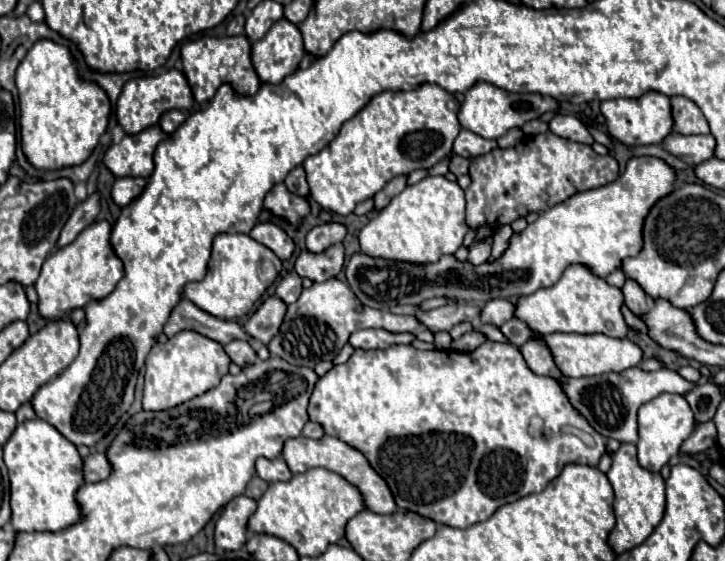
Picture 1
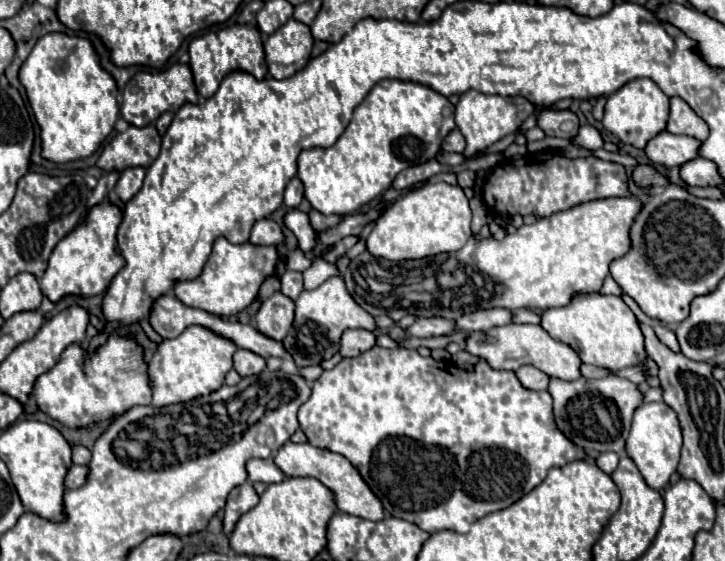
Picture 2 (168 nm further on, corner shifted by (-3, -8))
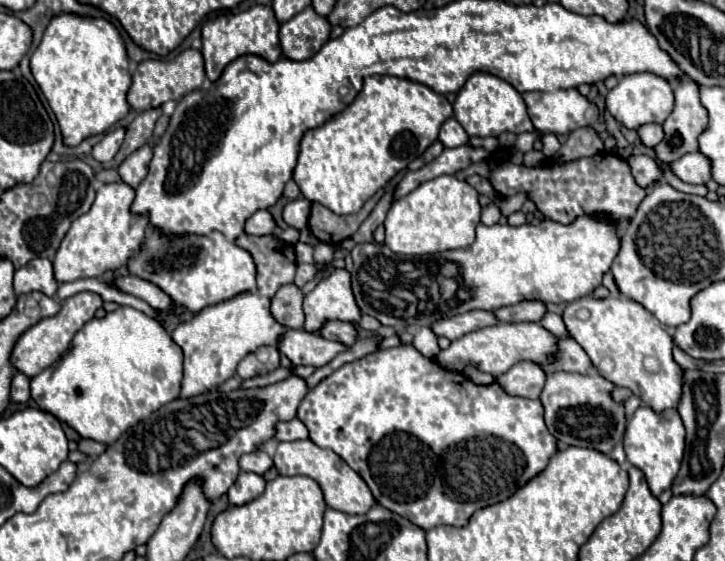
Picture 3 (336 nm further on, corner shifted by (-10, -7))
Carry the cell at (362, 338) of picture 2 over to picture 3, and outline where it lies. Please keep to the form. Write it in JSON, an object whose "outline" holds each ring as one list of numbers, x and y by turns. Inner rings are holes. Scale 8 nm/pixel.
{"outline":[[329,321,323,325,323,329,319,331,321,337,337,341,337,343,347,343,347,347,351,347,357,339,359,333,351,323,343,323,343,321]]}

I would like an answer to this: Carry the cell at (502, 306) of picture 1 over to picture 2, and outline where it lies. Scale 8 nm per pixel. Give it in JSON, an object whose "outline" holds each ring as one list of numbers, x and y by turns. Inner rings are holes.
{"outline":[[520,308,514,314,514,320,516,322,522,322,522,324,540,324,540,314,532,312,532,310,526,310,526,308]]}

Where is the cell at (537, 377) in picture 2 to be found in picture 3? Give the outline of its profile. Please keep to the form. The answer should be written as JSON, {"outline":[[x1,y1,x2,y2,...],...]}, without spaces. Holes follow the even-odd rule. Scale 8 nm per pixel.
{"outline":[[521,361,511,367,507,373,497,377,497,383,511,395,521,395,529,399,537,399,539,391,543,391,545,371,531,361]]}

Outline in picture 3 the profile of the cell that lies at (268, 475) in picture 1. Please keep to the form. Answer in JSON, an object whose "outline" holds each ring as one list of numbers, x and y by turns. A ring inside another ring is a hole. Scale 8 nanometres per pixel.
{"outline":[[259,449,255,453,243,455,241,461,239,461,239,467,241,467,241,471,251,471,251,473,257,473,257,475,265,475,273,467,273,459,263,449]]}

